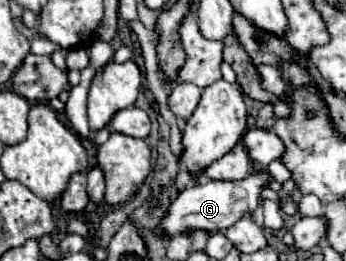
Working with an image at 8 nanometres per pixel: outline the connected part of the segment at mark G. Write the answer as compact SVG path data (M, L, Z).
M266 172L260 174L248 174L244 180L236 182L222 182L222 180L208 180L202 184L196 184L194 188L182 190L168 206L166 216L162 218L160 226L156 228L156 236L164 240L174 240L180 234L190 232L218 232L230 228L236 220L240 220L244 214L250 214L258 206L260 188L268 186L270 176Z

